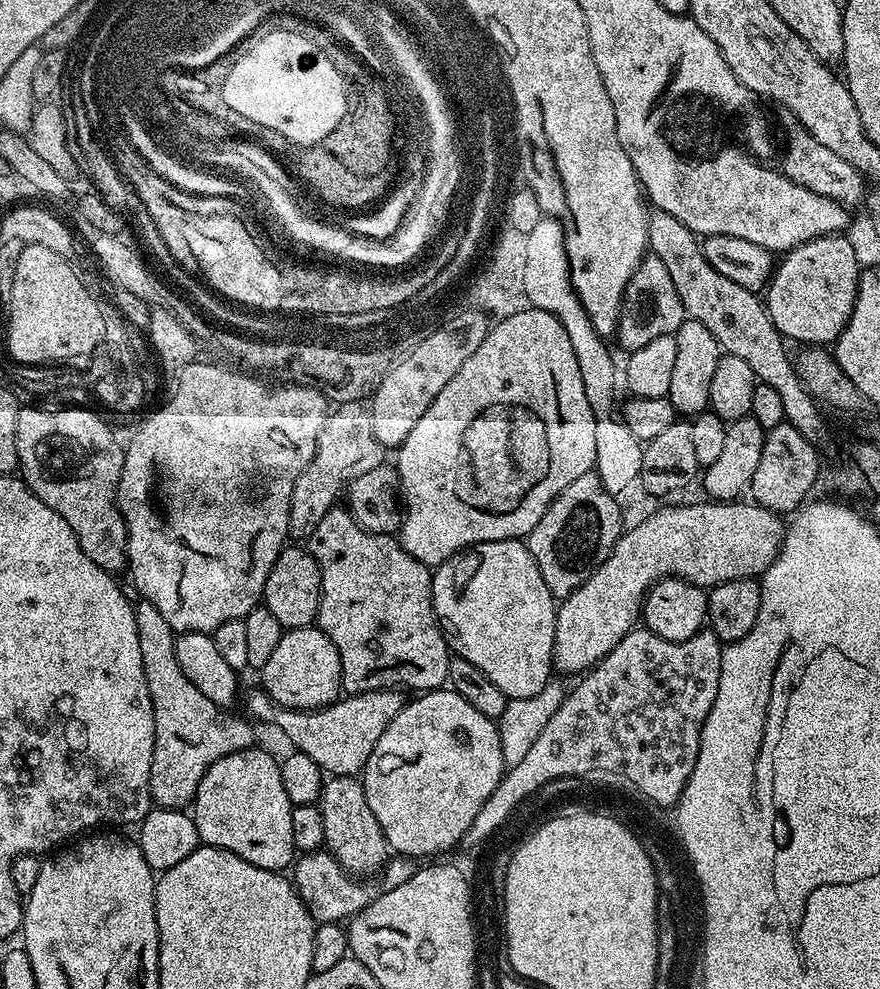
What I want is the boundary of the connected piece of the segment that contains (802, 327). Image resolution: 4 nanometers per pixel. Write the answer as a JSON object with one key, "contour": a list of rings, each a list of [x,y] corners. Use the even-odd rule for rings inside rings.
{"contour":[[[844,234],[818,236],[799,244],[797,248],[789,248],[779,257],[772,278],[768,282],[766,289],[768,316],[782,337],[789,341],[797,340],[800,346],[835,345],[854,310],[861,271],[862,263],[860,264],[859,258],[856,257],[856,248]]]}

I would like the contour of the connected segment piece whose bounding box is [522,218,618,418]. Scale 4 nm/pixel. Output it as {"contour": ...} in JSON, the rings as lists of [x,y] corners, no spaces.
{"contour":[[[541,218],[537,225],[530,230],[530,234],[526,238],[525,273],[522,281],[525,286],[525,301],[531,307],[541,308],[554,314],[554,318],[558,318],[558,322],[562,322],[562,330],[566,330],[567,336],[570,337],[570,346],[574,346],[574,358],[578,358],[578,370],[582,373],[582,386],[586,389],[586,402],[590,402],[590,410],[597,418],[604,418],[611,414],[612,407],[616,404],[618,364],[616,368],[616,360],[612,357],[611,350],[604,345],[607,344],[605,337],[596,333],[586,310],[580,305],[580,300],[576,296],[572,285],[572,275],[568,269],[568,251],[564,245],[564,230],[565,225],[556,218]]]}

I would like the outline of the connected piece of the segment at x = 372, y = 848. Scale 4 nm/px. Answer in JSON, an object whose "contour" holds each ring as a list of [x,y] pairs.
{"contour":[[[328,776],[324,781],[324,789],[320,791],[318,807],[322,814],[324,827],[324,848],[347,872],[361,878],[371,877],[371,872],[379,873],[390,856],[386,838],[382,834],[382,826],[378,826],[378,818],[370,811],[370,802],[366,802],[363,783],[356,776]]]}

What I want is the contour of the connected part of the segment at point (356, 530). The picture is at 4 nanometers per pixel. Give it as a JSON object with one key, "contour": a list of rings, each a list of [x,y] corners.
{"contour":[[[334,506],[327,514],[323,515],[322,522],[318,522],[318,526],[314,526],[311,536],[307,537],[306,547],[318,562],[318,570],[320,571],[318,627],[321,632],[326,634],[326,638],[330,638],[330,642],[334,642],[334,650],[338,650],[341,689],[348,694],[373,692],[383,688],[393,690],[409,690],[408,688],[413,688],[413,693],[416,694],[443,689],[448,678],[450,649],[448,643],[444,640],[443,632],[440,631],[440,625],[436,622],[436,612],[432,609],[432,572],[429,565],[418,562],[413,558],[400,545],[399,539],[395,535],[383,536],[382,534],[367,532],[365,528],[359,528],[354,517],[348,513],[347,507],[344,506]]]}

